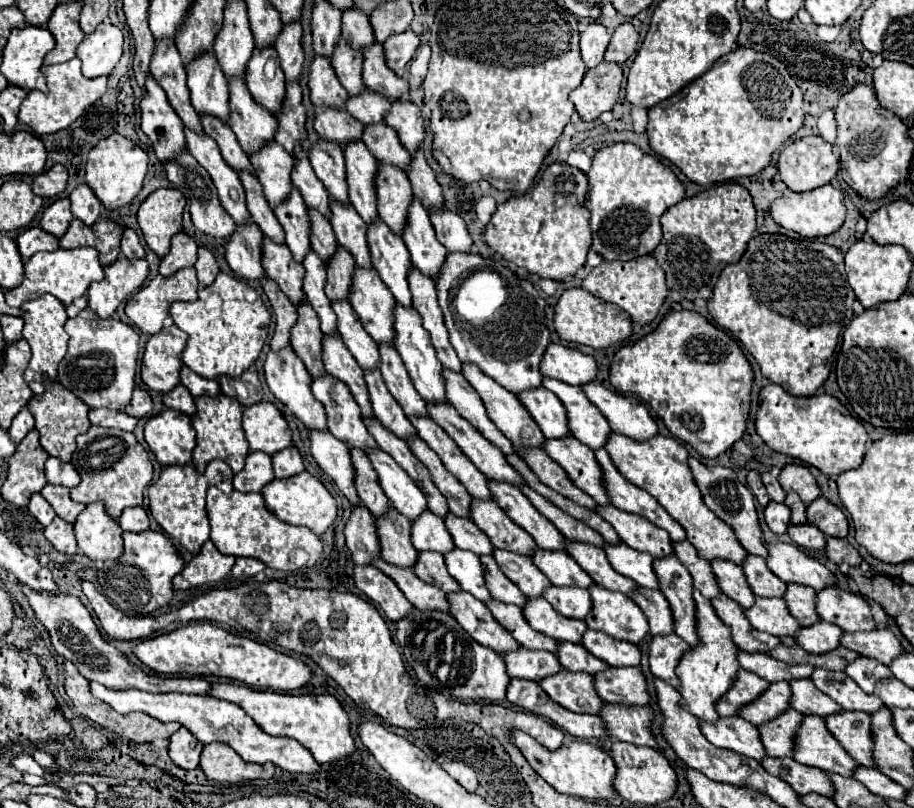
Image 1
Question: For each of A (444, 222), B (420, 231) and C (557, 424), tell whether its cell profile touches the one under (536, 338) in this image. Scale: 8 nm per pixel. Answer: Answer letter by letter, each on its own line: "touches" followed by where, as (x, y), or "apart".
A: touches (461, 252)
B: touches (442, 266)
C: touches (530, 389)

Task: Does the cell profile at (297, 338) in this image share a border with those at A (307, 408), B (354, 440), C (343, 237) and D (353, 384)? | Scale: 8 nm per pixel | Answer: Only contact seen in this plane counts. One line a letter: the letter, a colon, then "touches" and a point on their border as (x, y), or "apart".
A: touches (301, 361)
B: touches (320, 376)
C: apart
D: touches (322, 356)

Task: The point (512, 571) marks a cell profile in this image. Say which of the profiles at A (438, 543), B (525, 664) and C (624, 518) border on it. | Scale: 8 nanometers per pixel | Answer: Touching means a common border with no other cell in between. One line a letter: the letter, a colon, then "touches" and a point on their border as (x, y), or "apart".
A: apart
B: apart
C: apart

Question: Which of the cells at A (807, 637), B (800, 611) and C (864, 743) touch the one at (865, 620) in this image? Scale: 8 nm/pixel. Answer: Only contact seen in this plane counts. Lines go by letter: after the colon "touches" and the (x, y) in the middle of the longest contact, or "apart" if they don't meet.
A: touches (833, 624)
B: touches (816, 608)
C: apart

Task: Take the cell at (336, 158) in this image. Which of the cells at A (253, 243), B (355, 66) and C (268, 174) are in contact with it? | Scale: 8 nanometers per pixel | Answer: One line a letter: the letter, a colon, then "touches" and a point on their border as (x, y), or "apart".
A: apart
B: apart
C: apart

